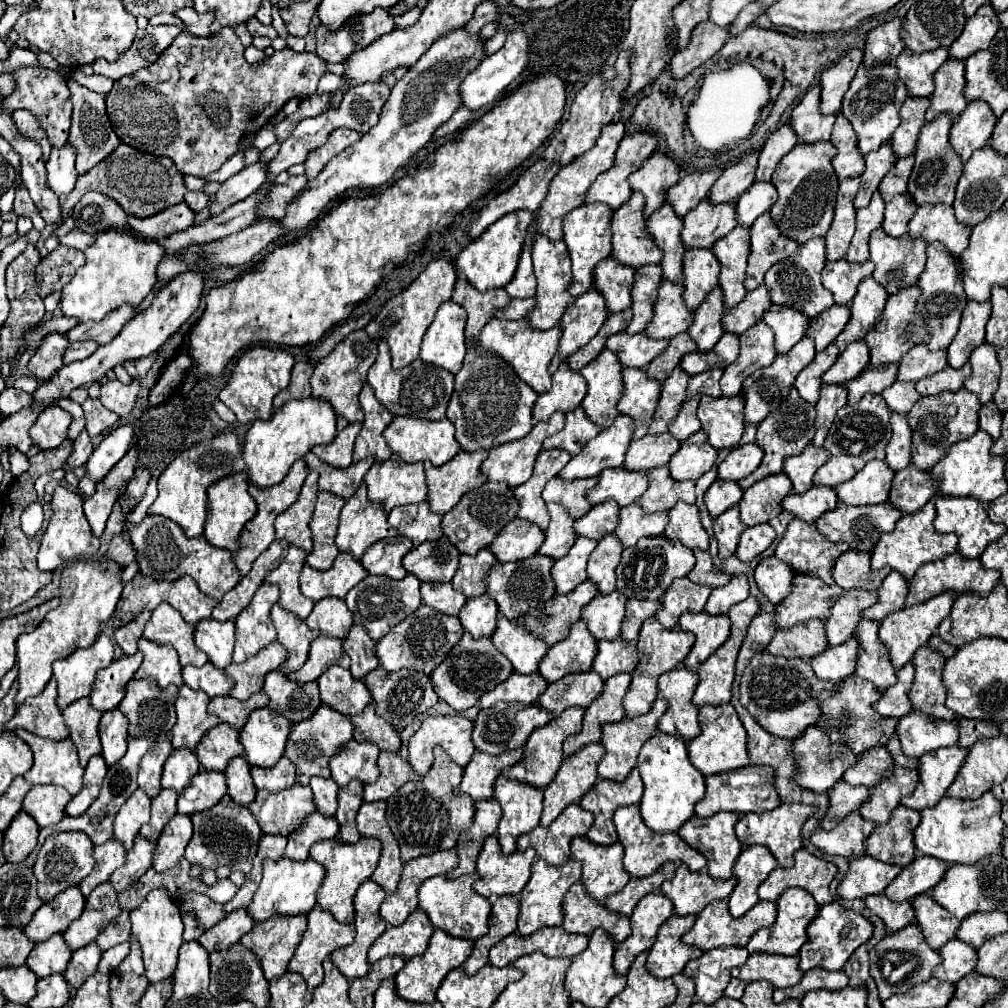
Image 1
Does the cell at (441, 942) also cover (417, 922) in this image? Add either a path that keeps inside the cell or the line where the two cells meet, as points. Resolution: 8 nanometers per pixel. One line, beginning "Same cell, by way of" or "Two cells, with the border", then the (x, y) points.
Two cells, with the border (407, 960), (426, 952), (435, 929)

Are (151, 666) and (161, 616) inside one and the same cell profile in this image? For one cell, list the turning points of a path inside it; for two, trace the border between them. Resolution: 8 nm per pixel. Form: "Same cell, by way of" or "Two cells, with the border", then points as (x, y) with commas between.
Two cells, with the border (143, 638), (147, 639), (148, 641), (152, 641), (152, 643), (157, 643), (158, 645), (171, 645), (178, 652), (179, 662), (182, 667)

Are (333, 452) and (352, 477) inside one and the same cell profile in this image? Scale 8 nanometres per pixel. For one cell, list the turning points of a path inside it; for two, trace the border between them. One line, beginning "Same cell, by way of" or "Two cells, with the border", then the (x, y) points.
Two cells, with the border (311, 452), (320, 461), (333, 468), (347, 469), (353, 462)

